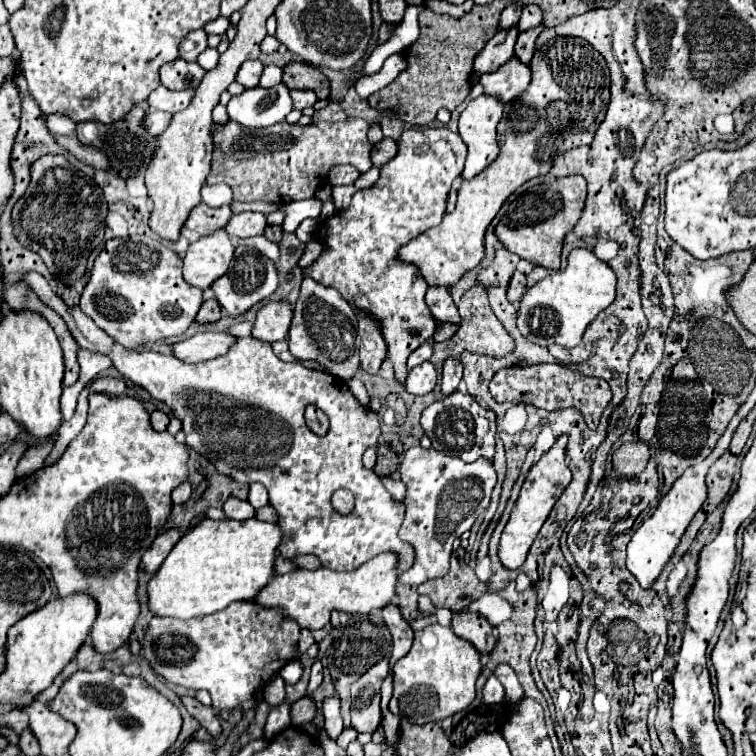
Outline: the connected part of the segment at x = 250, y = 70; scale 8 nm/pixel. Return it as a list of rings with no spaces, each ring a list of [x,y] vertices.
[[[246,60],[236,74],[236,82],[240,82],[244,88],[254,88],[254,86],[258,86],[262,70],[264,70],[264,66],[260,60]]]

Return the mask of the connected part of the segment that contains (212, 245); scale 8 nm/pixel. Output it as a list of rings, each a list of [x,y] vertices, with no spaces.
[[[216,230],[210,236],[198,238],[188,246],[184,256],[184,280],[190,286],[206,290],[220,278],[234,256],[234,244],[226,230]]]

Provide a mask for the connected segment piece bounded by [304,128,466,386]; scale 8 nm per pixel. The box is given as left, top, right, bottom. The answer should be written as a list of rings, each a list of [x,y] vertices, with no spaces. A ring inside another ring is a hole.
[[[446,128],[434,130],[406,130],[400,140],[398,140],[398,154],[392,158],[386,166],[380,170],[380,178],[372,188],[360,190],[352,196],[352,204],[344,212],[336,212],[334,218],[322,220],[318,228],[318,238],[324,244],[324,252],[320,258],[304,268],[306,276],[312,276],[316,282],[324,286],[336,288],[344,300],[354,304],[356,308],[360,306],[362,310],[372,312],[380,324],[382,324],[382,336],[388,344],[388,360],[394,364],[394,374],[396,382],[404,386],[404,378],[408,374],[406,360],[408,356],[426,340],[432,338],[436,330],[436,322],[432,320],[428,306],[424,302],[424,294],[428,290],[424,278],[412,264],[404,264],[396,260],[398,248],[408,244],[412,238],[420,236],[432,226],[438,226],[442,222],[442,216],[446,212],[446,198],[450,192],[450,186],[454,178],[462,174],[466,158],[466,144],[456,132],[450,132]]]

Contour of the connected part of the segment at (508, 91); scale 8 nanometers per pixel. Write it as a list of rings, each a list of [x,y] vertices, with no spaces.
[[[512,56],[498,70],[482,74],[480,84],[484,86],[486,94],[494,94],[502,102],[510,102],[512,98],[520,96],[528,88],[530,78],[532,74],[530,74],[528,64],[522,64],[516,56]]]

